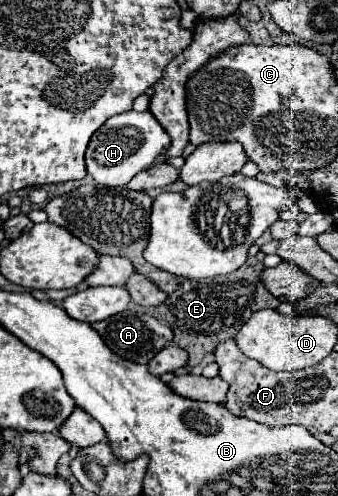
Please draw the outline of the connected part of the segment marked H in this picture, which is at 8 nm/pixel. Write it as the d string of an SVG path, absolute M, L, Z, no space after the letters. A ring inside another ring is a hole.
M123 112L119 116L111 116L89 140L85 152L87 172L93 176L97 184L103 186L125 186L133 176L143 170L149 170L155 164L165 162L171 138L163 130L163 126L149 112ZM121 128L137 128L137 130L121 130Z

